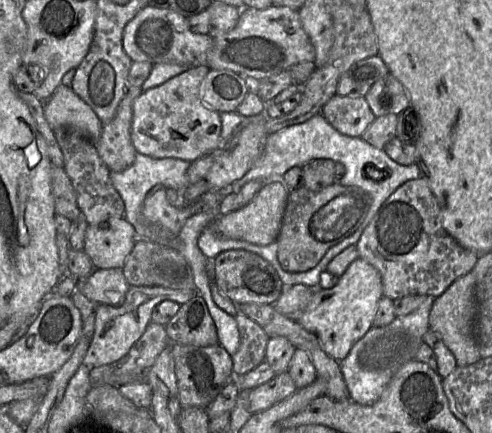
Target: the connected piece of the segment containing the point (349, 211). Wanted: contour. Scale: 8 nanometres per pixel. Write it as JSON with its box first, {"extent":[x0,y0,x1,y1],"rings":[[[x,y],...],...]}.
{"extent":[276,181,370,272],"rings":[[[339,181],[320,191],[312,191],[305,186],[290,190],[276,239],[280,265],[292,272],[304,272],[313,268],[330,247],[359,228],[368,204],[370,197],[365,191],[354,186],[343,186]]]}

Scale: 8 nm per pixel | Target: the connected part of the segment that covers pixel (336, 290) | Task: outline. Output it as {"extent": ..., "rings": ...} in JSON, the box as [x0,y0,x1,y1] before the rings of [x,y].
{"extent":[298,257,383,361],"rings":[[[358,257],[339,276],[334,287],[314,289],[311,301],[298,322],[306,331],[318,338],[323,350],[330,357],[341,361],[374,325],[377,305],[383,296],[381,276],[374,266]]]}

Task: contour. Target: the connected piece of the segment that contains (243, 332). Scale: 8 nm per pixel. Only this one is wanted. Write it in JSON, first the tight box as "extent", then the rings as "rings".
{"extent":[233,313,267,376],"rings":[[[237,313],[236,322],[240,344],[233,357],[233,374],[241,376],[259,366],[266,359],[267,333],[245,314]]]}

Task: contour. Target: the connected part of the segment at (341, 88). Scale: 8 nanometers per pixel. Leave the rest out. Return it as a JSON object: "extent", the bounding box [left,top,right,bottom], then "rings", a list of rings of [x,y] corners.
{"extent":[336,55,389,96],"rings":[[[379,55],[362,59],[341,75],[337,83],[336,94],[365,96],[370,87],[388,73],[389,69]]]}

